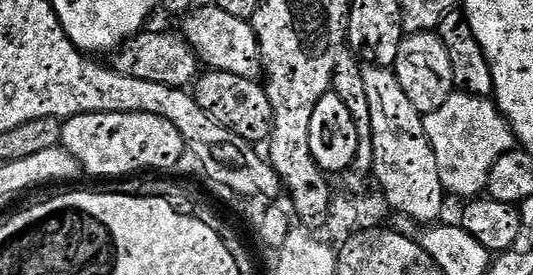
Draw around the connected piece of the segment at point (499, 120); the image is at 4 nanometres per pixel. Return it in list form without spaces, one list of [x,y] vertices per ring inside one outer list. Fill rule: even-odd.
[[[455,92],[436,108],[436,112],[425,115],[422,127],[432,144],[432,152],[436,156],[436,168],[440,176],[440,184],[447,195],[455,194],[461,200],[473,200],[487,189],[487,181],[491,168],[497,165],[506,154],[515,149],[516,139],[506,123],[506,118],[494,105],[490,98],[477,98],[471,94]]]

